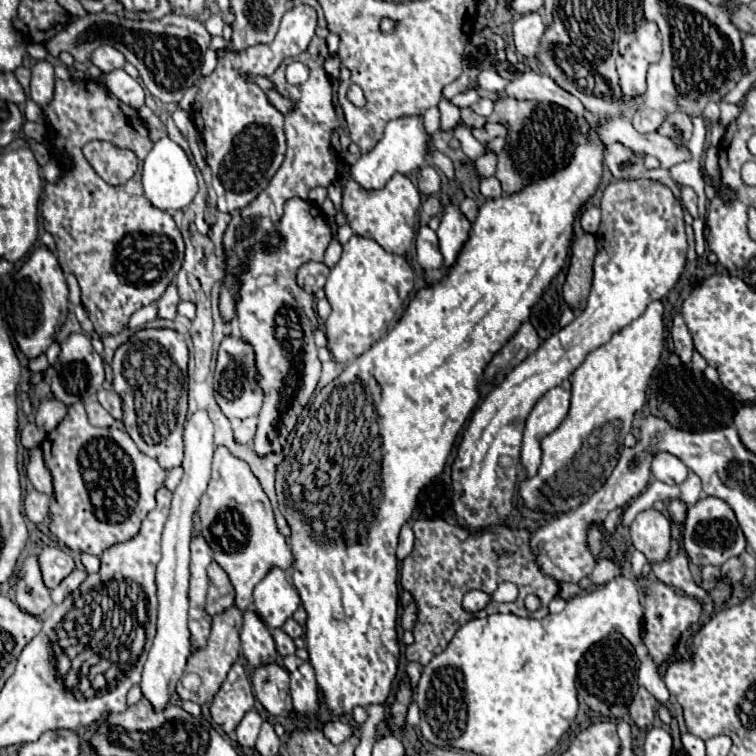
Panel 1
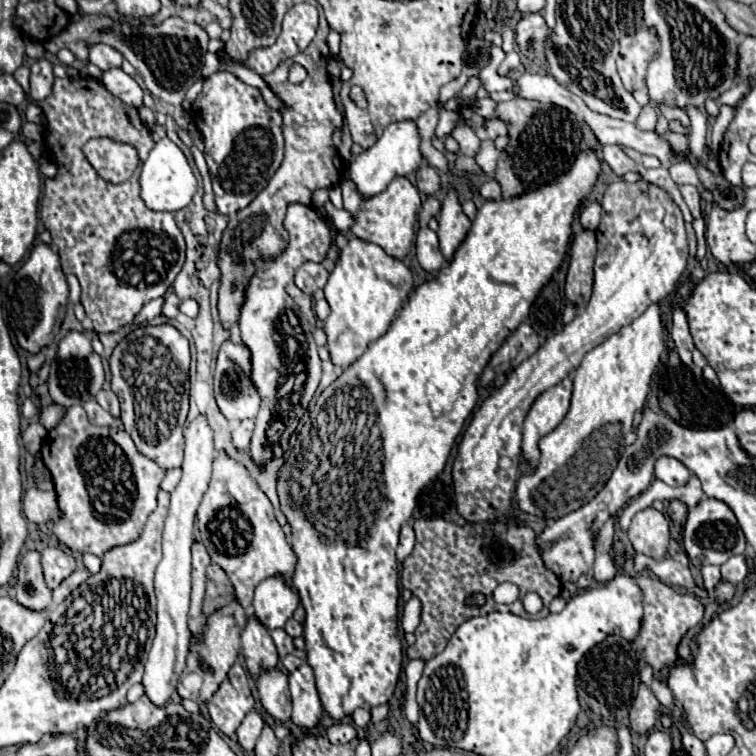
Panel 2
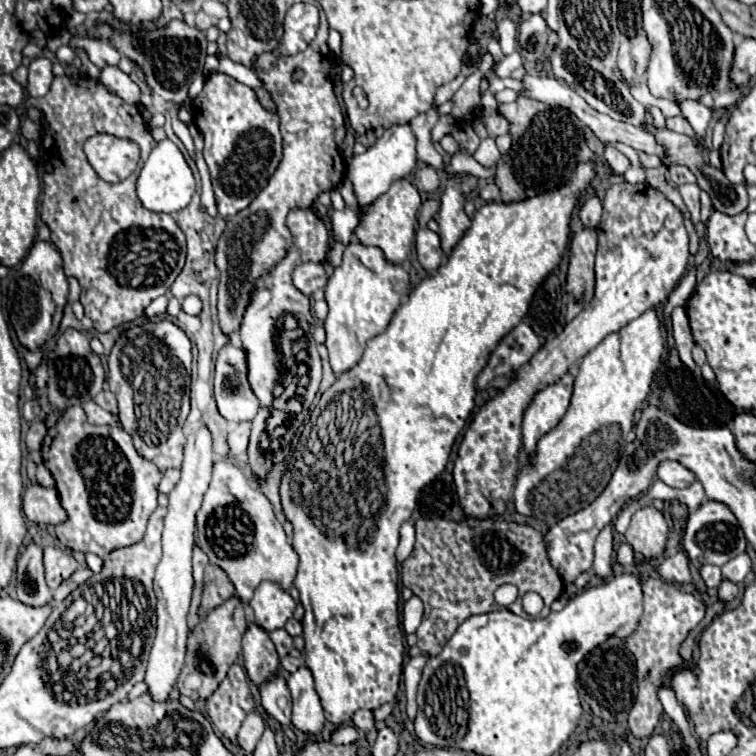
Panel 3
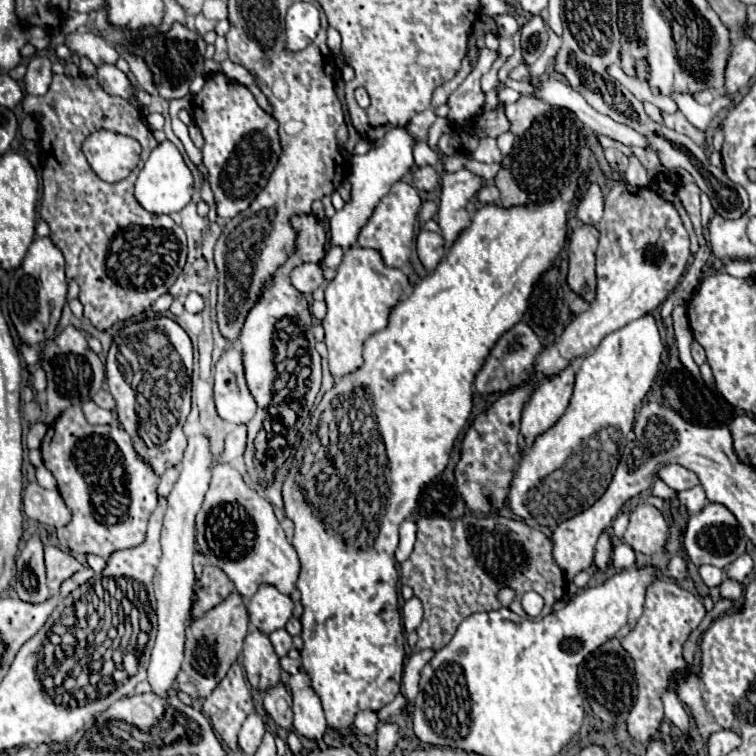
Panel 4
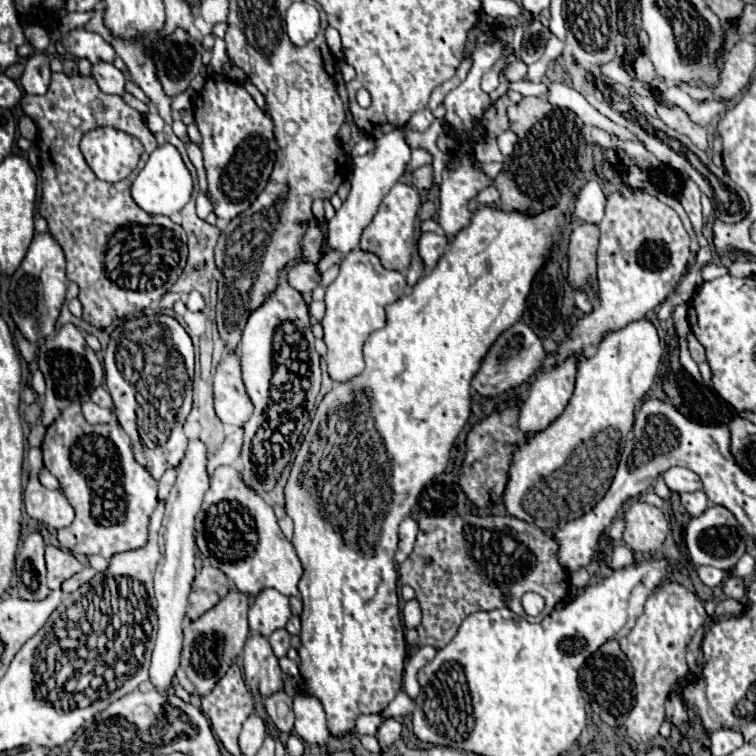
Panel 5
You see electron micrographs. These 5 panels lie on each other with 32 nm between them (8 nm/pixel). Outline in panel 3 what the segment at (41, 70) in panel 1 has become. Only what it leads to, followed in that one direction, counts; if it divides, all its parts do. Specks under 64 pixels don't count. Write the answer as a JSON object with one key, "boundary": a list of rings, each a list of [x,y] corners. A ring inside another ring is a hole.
{"boundary":[[[46,56],[34,58],[28,66],[28,86],[26,86],[28,94],[34,96],[34,98],[44,96],[50,90],[52,78],[54,78],[52,62]]]}

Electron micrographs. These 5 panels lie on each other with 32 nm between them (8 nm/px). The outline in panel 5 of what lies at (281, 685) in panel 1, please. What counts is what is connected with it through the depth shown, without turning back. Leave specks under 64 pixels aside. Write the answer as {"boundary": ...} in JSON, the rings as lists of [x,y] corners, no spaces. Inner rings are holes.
{"boundary":[[[276,692],[274,696],[266,698],[266,712],[274,726],[284,732],[292,734],[294,732],[294,712],[292,712],[292,698],[282,692]]]}

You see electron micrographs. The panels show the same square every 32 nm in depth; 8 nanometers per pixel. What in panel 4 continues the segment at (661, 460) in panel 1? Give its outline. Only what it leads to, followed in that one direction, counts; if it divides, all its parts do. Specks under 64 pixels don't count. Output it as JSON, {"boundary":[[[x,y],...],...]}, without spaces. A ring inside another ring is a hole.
{"boundary":[[[670,464],[670,466],[662,468],[658,472],[658,476],[676,492],[682,492],[682,490],[688,490],[688,488],[694,488],[696,484],[700,484],[698,476],[692,470],[682,468],[678,464]]]}

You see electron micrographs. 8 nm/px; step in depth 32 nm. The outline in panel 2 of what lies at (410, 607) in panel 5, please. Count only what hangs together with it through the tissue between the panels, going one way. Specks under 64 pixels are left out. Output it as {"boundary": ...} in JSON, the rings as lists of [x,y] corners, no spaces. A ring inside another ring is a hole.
{"boundary":[[[412,596],[402,612],[402,628],[404,632],[414,632],[420,624],[420,600],[416,600],[416,596]]]}

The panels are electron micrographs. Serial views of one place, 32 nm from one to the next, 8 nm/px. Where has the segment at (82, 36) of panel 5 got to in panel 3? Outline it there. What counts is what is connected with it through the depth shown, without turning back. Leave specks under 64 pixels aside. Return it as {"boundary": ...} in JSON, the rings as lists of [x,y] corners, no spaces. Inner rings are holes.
{"boundary":[[[72,36],[70,40],[70,48],[74,50],[84,50],[88,54],[88,58],[98,66],[98,68],[104,68],[108,64],[118,64],[120,60],[120,52],[108,44],[106,40],[96,40],[96,38],[90,38],[90,36]]]}

